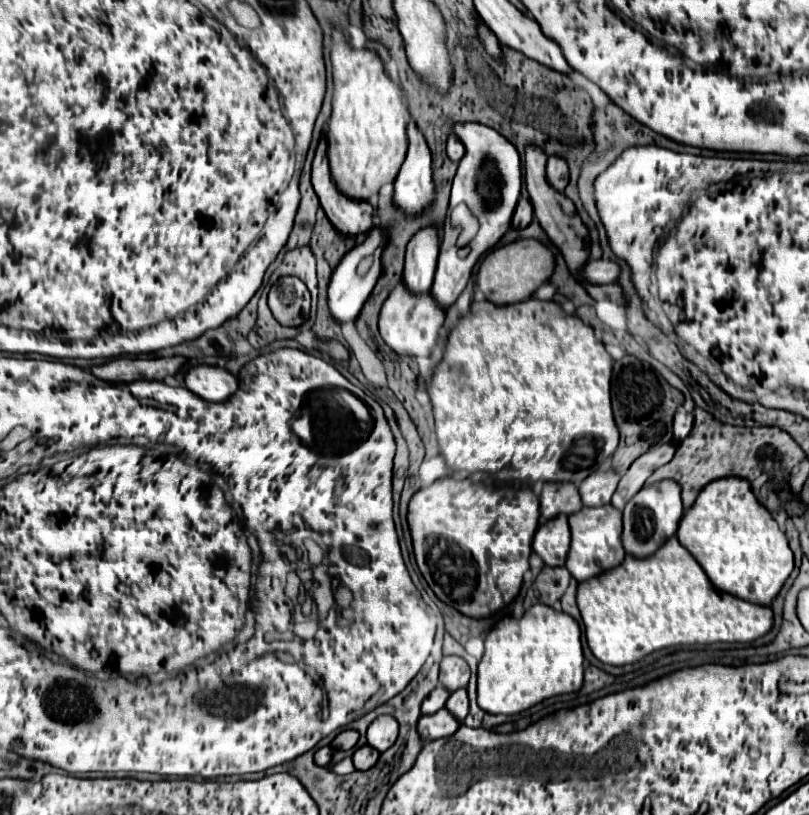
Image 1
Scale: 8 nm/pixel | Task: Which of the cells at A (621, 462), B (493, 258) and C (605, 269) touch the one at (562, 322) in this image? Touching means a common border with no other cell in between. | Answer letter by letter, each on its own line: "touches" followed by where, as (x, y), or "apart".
A: touches (613, 411)
B: touches (506, 303)
C: apart

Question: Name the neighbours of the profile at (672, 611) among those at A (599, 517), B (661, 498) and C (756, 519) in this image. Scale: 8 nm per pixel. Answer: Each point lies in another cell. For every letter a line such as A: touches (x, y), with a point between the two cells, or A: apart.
A: touches (606, 571)
B: touches (653, 552)
C: touches (709, 578)

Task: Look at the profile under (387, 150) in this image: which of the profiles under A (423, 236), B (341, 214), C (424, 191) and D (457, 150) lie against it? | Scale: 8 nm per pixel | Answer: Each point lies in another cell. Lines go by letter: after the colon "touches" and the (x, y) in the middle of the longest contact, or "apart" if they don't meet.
A: apart
B: touches (337, 187)
C: touches (406, 151)
D: apart

